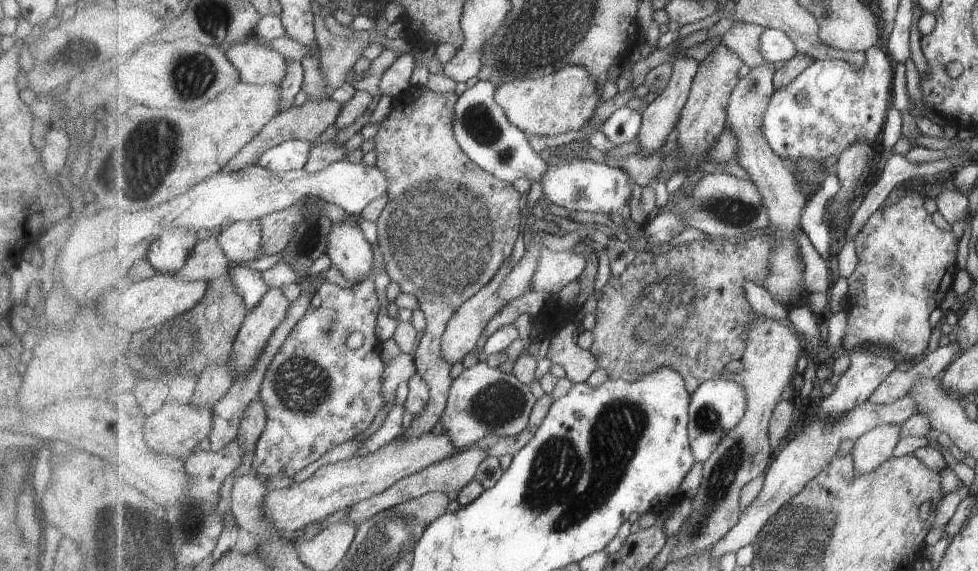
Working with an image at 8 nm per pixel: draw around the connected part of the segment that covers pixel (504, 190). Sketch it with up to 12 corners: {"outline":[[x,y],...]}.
{"outline":[[459,97],[395,98],[374,136],[385,272],[428,324],[443,419],[442,337],[514,254],[521,192],[459,145]]}

